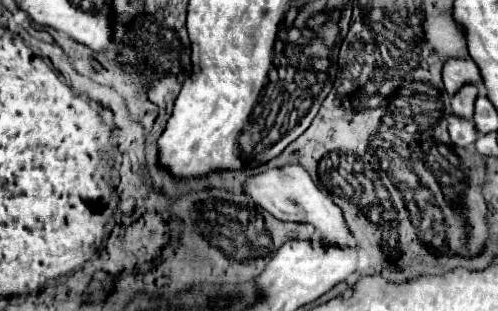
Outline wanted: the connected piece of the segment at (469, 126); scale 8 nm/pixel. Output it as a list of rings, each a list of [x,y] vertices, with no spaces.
[[[450,115],[450,127],[448,127],[448,131],[450,131],[452,143],[456,147],[468,149],[478,139],[478,131],[476,131],[474,123],[472,121],[466,121],[466,119],[458,119],[456,115]]]

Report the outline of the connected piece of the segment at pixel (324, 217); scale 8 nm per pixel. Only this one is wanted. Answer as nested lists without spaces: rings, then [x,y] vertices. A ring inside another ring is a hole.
[[[290,165],[290,167],[282,167],[282,169],[268,169],[264,173],[258,173],[250,179],[246,193],[260,205],[264,207],[268,213],[272,213],[276,219],[280,221],[296,221],[296,223],[310,223],[318,233],[320,239],[326,247],[334,245],[334,247],[348,247],[352,243],[352,235],[348,231],[348,225],[344,221],[344,215],[340,211],[340,207],[326,197],[310,179],[310,175],[298,167],[298,165]]]

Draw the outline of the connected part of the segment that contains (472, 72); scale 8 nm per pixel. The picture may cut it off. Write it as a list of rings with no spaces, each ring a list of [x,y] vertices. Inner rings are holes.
[[[450,59],[444,65],[442,77],[444,77],[444,83],[446,83],[446,91],[450,95],[454,95],[458,91],[458,87],[464,87],[468,83],[476,85],[476,83],[482,81],[478,65],[474,61],[464,61],[464,59]]]

